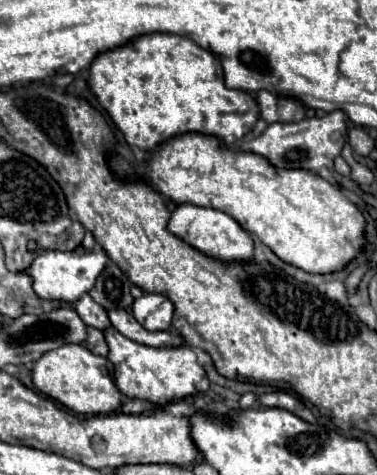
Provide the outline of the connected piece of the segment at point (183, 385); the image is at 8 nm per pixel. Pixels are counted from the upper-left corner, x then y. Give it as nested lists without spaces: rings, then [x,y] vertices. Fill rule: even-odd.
[[[114,327],[106,329],[104,337],[110,347],[108,359],[114,365],[116,385],[130,399],[142,399],[154,405],[168,405],[170,401],[194,397],[198,393],[196,385],[206,377],[206,371],[196,363],[196,355],[190,345],[154,349],[124,337]]]

